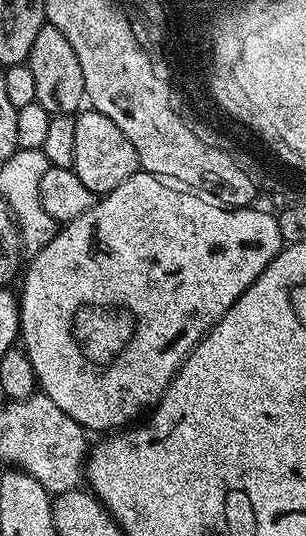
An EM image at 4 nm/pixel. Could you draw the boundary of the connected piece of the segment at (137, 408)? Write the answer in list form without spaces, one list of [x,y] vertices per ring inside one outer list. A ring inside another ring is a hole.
[[[139,169],[131,177],[127,177],[127,181],[119,185],[119,189],[115,189],[109,195],[100,196],[93,207],[87,209],[87,213],[75,217],[75,221],[64,224],[58,230],[57,236],[47,241],[47,245],[43,245],[43,249],[39,249],[39,253],[28,260],[29,268],[28,263],[24,268],[25,284],[22,285],[21,291],[19,290],[21,308],[19,339],[23,344],[23,350],[29,355],[43,394],[51,397],[51,401],[55,401],[55,405],[59,405],[59,409],[63,409],[63,413],[67,413],[67,417],[71,417],[85,428],[86,432],[113,433],[136,424],[142,416],[152,412],[165,396],[169,382],[175,378],[189,352],[196,347],[206,331],[211,330],[229,312],[231,305],[239,301],[241,294],[257,280],[259,273],[263,273],[263,269],[267,269],[270,261],[281,251],[283,240],[279,233],[277,215],[272,210],[256,211],[256,206],[253,205],[231,207],[217,201],[212,203],[211,200],[197,194],[201,193],[182,189],[172,182],[158,179],[150,171]]]

